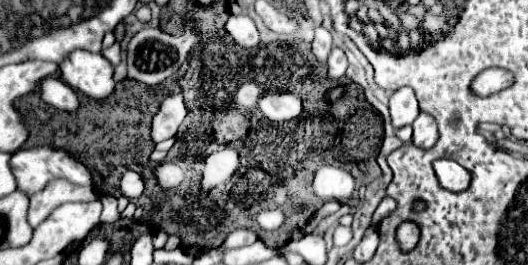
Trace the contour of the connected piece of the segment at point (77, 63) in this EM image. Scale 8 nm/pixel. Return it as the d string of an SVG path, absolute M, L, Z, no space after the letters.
M77 50L77 54L71 54L71 58L67 58L59 68L63 80L73 90L81 90L93 100L105 100L115 92L113 64L107 62L103 54Z

